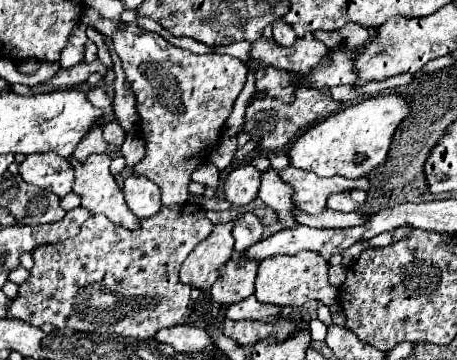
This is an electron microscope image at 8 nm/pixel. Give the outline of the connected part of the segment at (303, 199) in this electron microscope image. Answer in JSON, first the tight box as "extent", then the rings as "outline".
{"extent":[279,166,371,214],"outline":[[[293,166],[279,172],[279,176],[281,180],[285,180],[295,188],[293,202],[307,214],[323,212],[327,208],[327,198],[331,194],[337,194],[343,190],[355,190],[355,188],[371,192],[371,182],[367,178],[357,178],[357,180],[347,180],[343,176],[319,178],[317,174],[311,174]]]}

